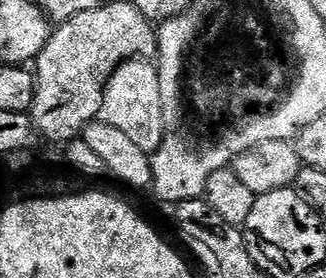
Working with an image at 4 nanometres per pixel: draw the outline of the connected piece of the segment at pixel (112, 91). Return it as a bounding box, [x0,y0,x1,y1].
[99,57,167,153]

